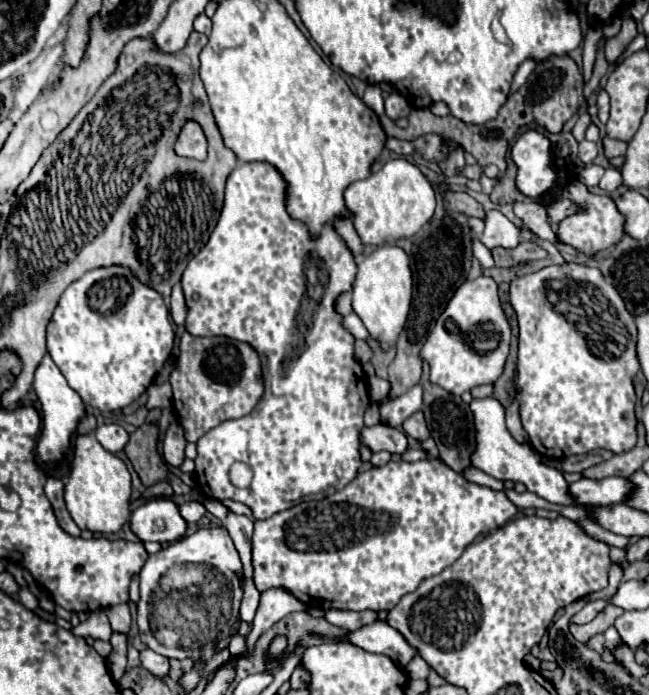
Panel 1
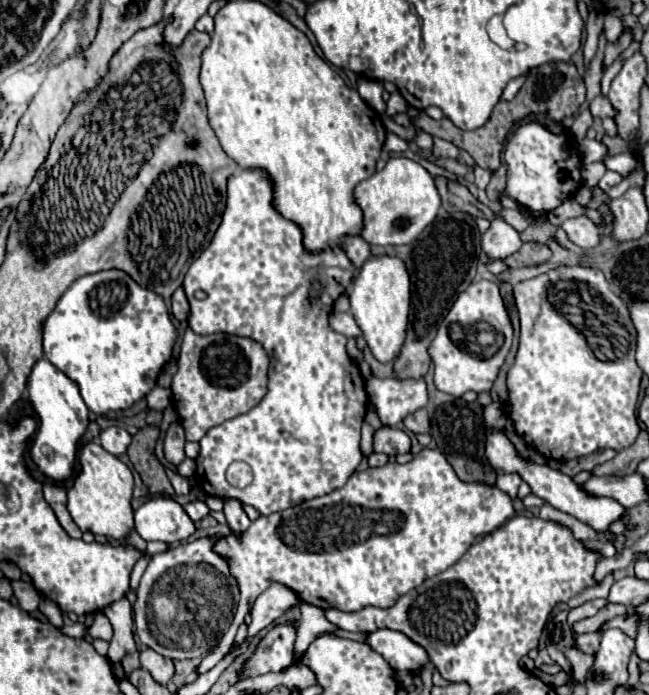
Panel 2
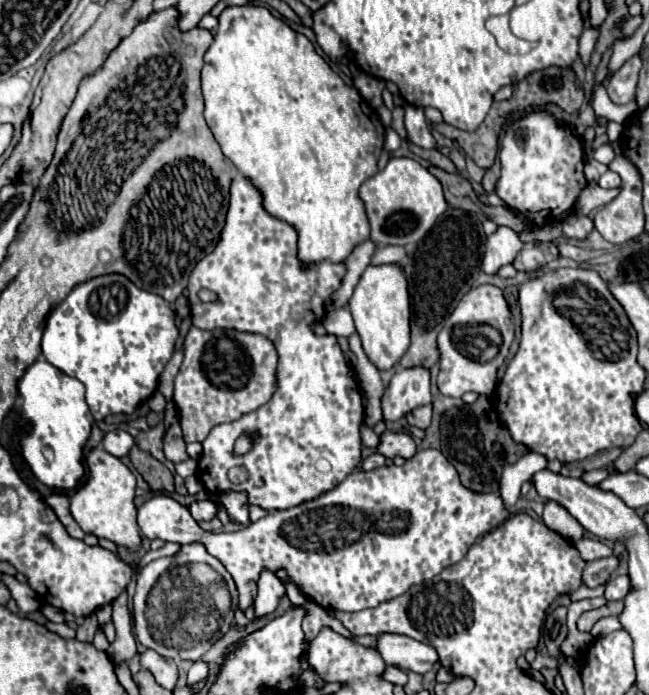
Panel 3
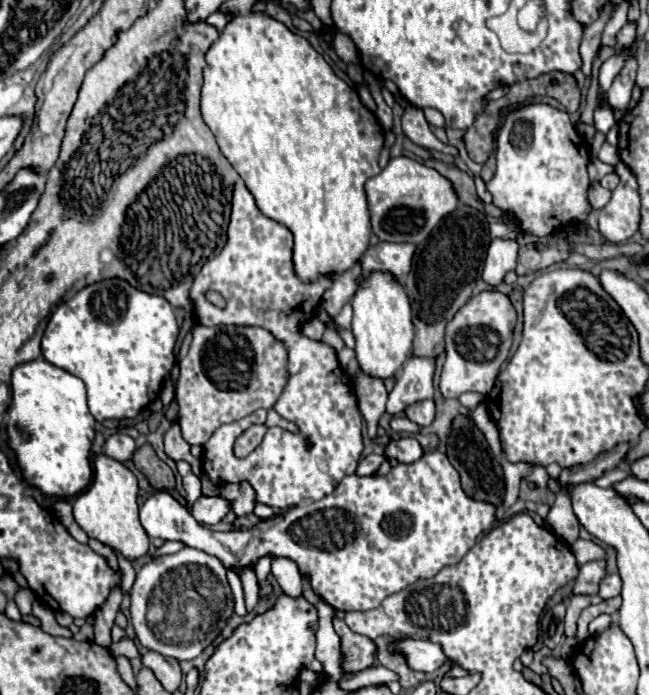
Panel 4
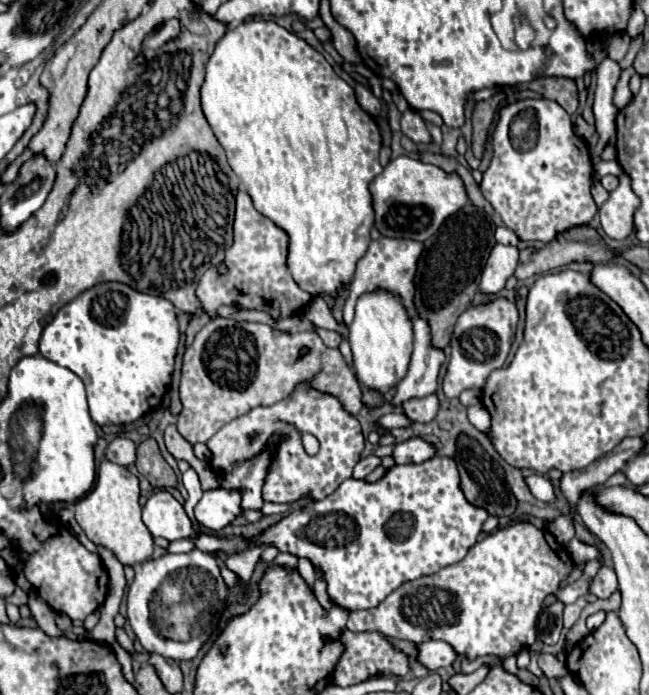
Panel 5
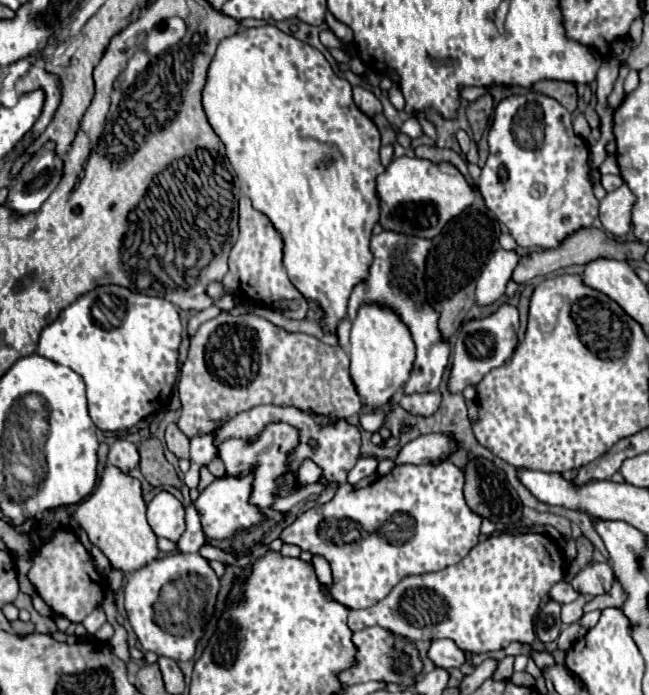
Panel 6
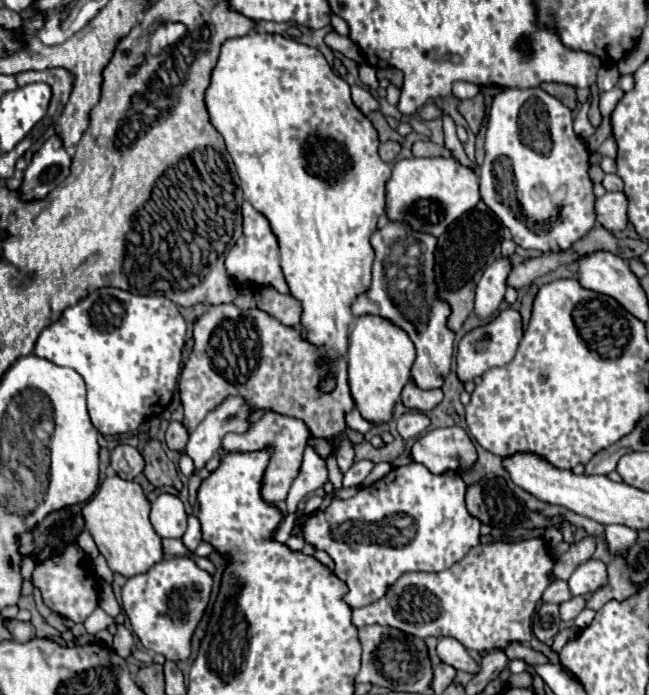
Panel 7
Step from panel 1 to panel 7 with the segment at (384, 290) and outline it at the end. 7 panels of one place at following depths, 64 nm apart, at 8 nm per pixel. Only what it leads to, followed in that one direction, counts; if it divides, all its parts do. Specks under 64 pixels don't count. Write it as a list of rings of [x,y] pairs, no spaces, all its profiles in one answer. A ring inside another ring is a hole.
[[[364,314],[358,316],[350,332],[348,348],[348,382],[356,408],[372,424],[386,422],[392,416],[392,406],[400,398],[404,384],[410,380],[410,368],[416,358],[416,348],[408,334],[388,318]]]

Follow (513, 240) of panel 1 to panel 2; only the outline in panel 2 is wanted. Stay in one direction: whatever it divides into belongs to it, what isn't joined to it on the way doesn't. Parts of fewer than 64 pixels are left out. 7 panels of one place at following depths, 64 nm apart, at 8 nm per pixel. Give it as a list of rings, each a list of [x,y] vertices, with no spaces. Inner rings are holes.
[[[500,216],[490,220],[490,228],[482,234],[482,250],[490,260],[502,260],[504,256],[514,254],[522,246],[520,234]]]

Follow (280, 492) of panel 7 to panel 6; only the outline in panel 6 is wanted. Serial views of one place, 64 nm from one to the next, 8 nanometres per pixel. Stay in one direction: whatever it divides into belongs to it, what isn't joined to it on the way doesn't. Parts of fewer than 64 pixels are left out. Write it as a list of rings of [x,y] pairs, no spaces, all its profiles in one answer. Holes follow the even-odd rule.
[[[270,424],[268,428],[264,428],[264,432],[260,434],[260,438],[254,444],[246,444],[242,439],[231,438],[218,447],[218,455],[224,463],[227,476],[234,476],[234,478],[244,476],[244,474],[254,476],[250,504],[264,510],[276,500],[276,496],[272,496],[272,492],[276,492],[276,476],[284,472],[288,464],[286,460],[288,452],[296,446],[296,440],[298,440],[296,428],[288,424]]]

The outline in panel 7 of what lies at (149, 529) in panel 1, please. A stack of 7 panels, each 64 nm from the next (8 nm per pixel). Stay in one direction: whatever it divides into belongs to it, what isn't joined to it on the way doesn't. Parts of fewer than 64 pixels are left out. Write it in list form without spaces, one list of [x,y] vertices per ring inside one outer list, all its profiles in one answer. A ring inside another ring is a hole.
[[[406,464],[406,466],[400,466],[400,468],[392,468],[392,472],[388,472],[382,480],[374,482],[372,486],[368,488],[360,488],[358,494],[354,494],[352,498],[348,500],[332,500],[332,504],[326,508],[326,512],[322,510],[314,510],[312,514],[306,516],[304,524],[300,526],[294,526],[290,536],[302,536],[306,540],[306,544],[314,546],[316,550],[324,550],[332,560],[334,560],[334,574],[348,586],[348,592],[344,596],[344,602],[350,606],[350,608],[362,608],[362,606],[368,606],[368,604],[374,604],[376,600],[380,600],[386,590],[404,574],[404,572],[440,572],[440,570],[446,570],[450,568],[452,564],[456,564],[458,560],[462,560],[466,556],[466,552],[474,546],[480,544],[480,520],[476,520],[468,510],[466,510],[466,504],[464,504],[464,480],[460,478],[460,474],[456,474],[454,470],[448,470],[444,474],[432,474],[428,468],[424,468],[422,464]],[[160,494],[152,502],[150,522],[160,538],[180,538],[186,530],[186,510],[178,496]]]

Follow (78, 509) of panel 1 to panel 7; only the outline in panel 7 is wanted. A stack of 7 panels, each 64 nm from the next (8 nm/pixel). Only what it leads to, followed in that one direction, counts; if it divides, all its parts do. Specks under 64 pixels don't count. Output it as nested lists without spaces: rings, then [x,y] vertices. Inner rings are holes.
[[[110,472],[106,480],[100,484],[96,494],[82,508],[82,518],[86,530],[92,534],[100,554],[106,558],[108,566],[130,578],[146,572],[152,564],[162,560],[162,538],[154,532],[150,520],[150,502],[146,500],[142,488],[134,480],[124,480],[118,474]]]

